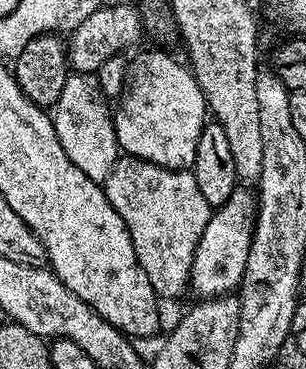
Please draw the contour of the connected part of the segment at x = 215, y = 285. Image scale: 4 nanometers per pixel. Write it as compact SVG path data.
M236 188L232 194L226 195L223 207L216 209L205 224L205 232L201 232L201 240L197 244L197 252L193 258L190 289L199 293L200 299L206 300L222 295L244 281L243 273L247 270L247 257L253 254L253 235L257 217L257 198L247 188Z

